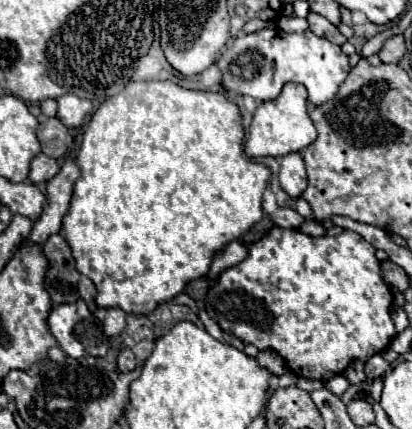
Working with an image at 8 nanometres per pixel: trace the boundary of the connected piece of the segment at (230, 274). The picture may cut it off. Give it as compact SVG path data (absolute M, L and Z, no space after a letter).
M272 227L260 241L248 245L244 261L222 271L210 285L206 311L222 331L256 345L260 351L274 349L296 375L328 381L332 375L344 373L350 363L364 363L388 349L396 335L390 319L394 297L380 275L380 261L374 251L368 241L348 229L336 237L310 237L298 229Z

